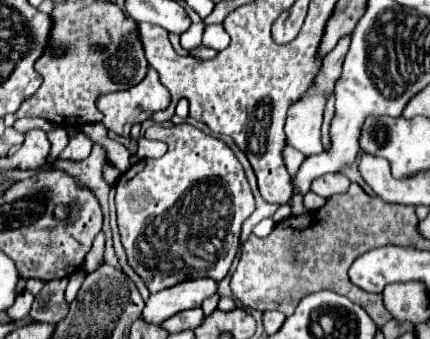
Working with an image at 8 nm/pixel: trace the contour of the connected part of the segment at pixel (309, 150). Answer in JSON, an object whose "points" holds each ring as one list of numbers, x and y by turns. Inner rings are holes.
{"points":[[343,37,343,41,339,41,339,45,321,61,321,69,311,85,311,89,307,89,307,93,295,101,291,107,289,107,289,113,287,113,287,123,285,123,285,135,287,135,287,141,299,149,303,155,317,155,323,151,323,145,319,141,319,129,321,129,321,121,323,121,323,109,325,109,325,103,327,99,331,97,333,89,335,89,335,83,341,75,341,63,343,63,343,57,349,49,349,37]]}

